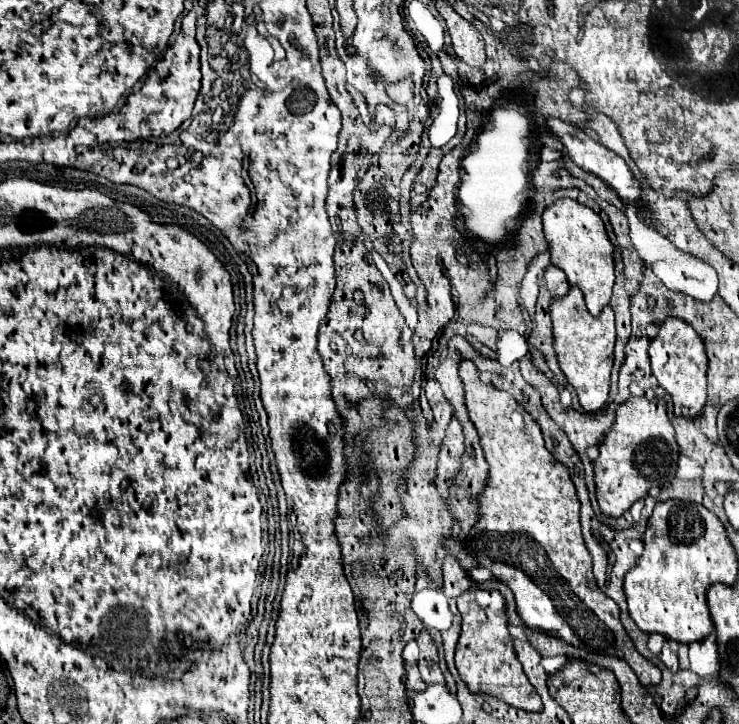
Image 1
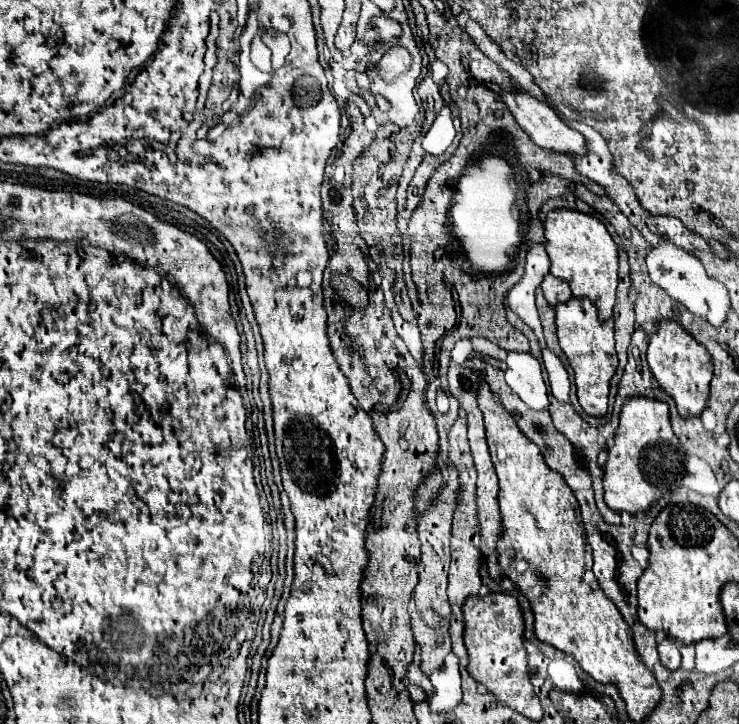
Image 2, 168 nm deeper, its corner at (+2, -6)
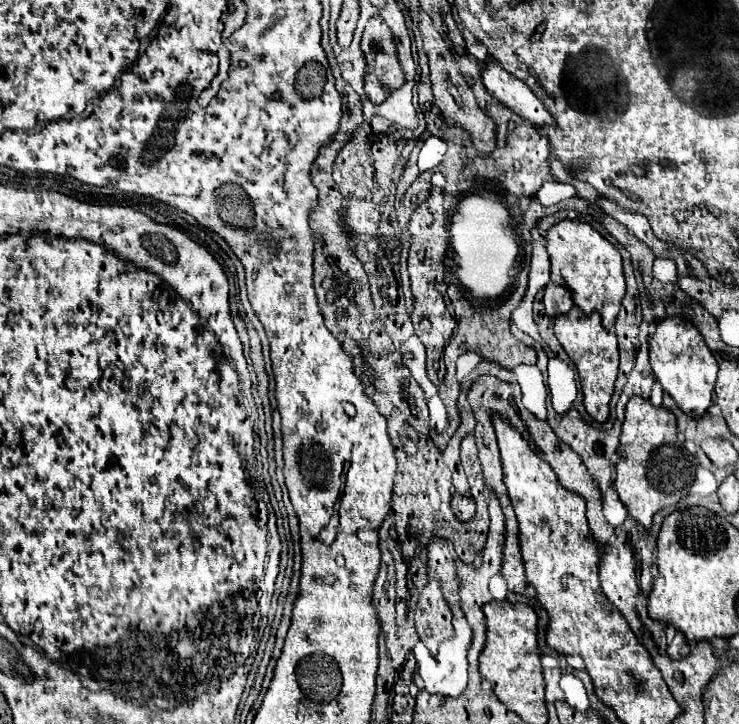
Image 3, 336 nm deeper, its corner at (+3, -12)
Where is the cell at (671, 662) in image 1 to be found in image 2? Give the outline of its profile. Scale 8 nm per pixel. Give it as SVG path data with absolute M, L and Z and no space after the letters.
M666 638L664 642L660 642L658 646L660 652L660 660L668 670L678 670L680 668L680 648L672 638Z

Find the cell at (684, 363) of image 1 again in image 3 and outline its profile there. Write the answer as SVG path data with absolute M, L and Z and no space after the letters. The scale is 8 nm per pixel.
M679 316L661 320L657 324L657 332L649 338L649 358L655 378L675 400L675 404L691 418L703 416L713 402L717 360L703 342L703 336L697 332L697 328Z

